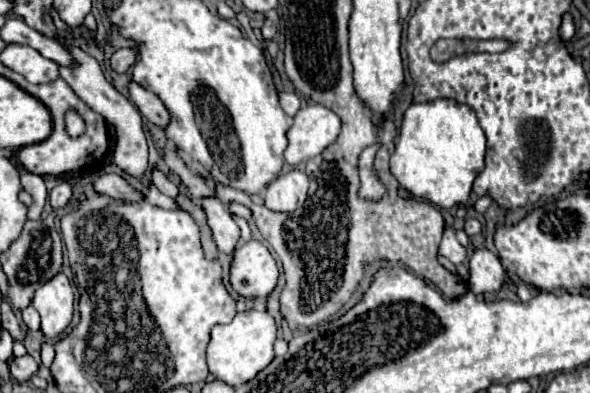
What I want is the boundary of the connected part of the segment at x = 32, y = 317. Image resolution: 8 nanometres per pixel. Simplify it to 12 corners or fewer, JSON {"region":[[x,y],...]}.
{"region":[[34,306],[22,310],[30,330],[40,330],[40,316]]}

